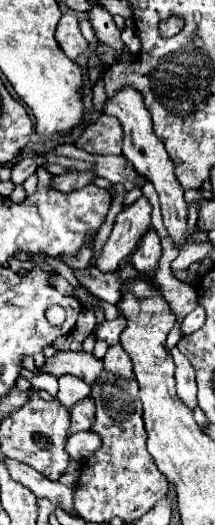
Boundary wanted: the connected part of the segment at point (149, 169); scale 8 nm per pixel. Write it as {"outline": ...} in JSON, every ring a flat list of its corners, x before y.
{"outline":[[128,87,118,91,112,101,104,103,104,113,114,115,124,129,124,145,122,145,122,155,134,165,134,169,142,175,148,177,152,181,152,185,156,187,156,193,160,195,160,205,162,205,162,217,164,217,164,225,170,233,170,237,174,239,174,243,178,247,182,247,186,243,184,235,186,235,186,215,188,215,188,207,184,201,184,189,180,187,180,183,176,181,174,175,174,165,168,159,168,153,164,149,164,145,158,141,158,137,152,131,152,119,142,103,142,95]]}

